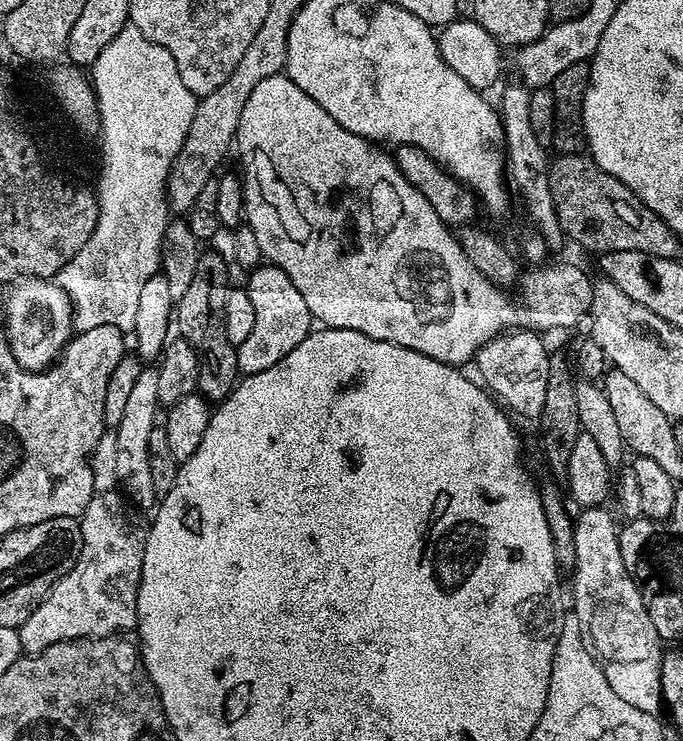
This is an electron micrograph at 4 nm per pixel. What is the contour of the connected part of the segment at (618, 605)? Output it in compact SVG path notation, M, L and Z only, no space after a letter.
M607 507L583 508L575 517L575 562L572 614L578 618L579 633L590 656L606 675L610 688L644 713L657 715L663 707L661 666L664 641L646 610L640 588L622 559L619 527Z

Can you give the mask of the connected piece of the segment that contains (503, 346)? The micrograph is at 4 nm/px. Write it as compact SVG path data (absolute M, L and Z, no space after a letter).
M527 330L501 332L481 346L474 357L474 365L480 371L479 379L483 387L490 390L491 395L505 409L511 410L517 417L525 416L532 422L539 421L542 414L550 374L550 348L544 345L544 339L543 335Z

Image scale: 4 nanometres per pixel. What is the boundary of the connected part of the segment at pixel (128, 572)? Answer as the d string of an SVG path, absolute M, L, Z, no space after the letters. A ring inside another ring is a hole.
M119 491L115 492L97 492L90 498L90 506L86 506L86 510L78 517L80 529L82 530L82 554L78 558L78 562L74 566L74 570L70 570L70 574L66 574L62 579L52 587L50 594L38 606L38 610L34 610L34 614L30 614L30 618L26 618L26 622L20 625L18 631L20 634L20 647L25 653L35 654L46 650L46 646L54 646L58 642L66 642L67 640L86 640L94 636L114 636L117 634L127 633L129 630L135 629L136 611L138 610L138 586L142 578L142 558L146 550L146 538L148 537L149 525L146 520L140 517L141 513Z

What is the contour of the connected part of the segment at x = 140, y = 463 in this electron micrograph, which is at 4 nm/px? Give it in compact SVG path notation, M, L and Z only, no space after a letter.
M146 366L138 376L137 384L129 393L129 400L125 405L125 414L119 426L114 430L117 443L117 473L119 476L119 487L123 495L139 509L153 509L158 502L154 482L151 479L150 467L150 433L158 422L156 414L160 411L158 400L158 376L156 368Z

